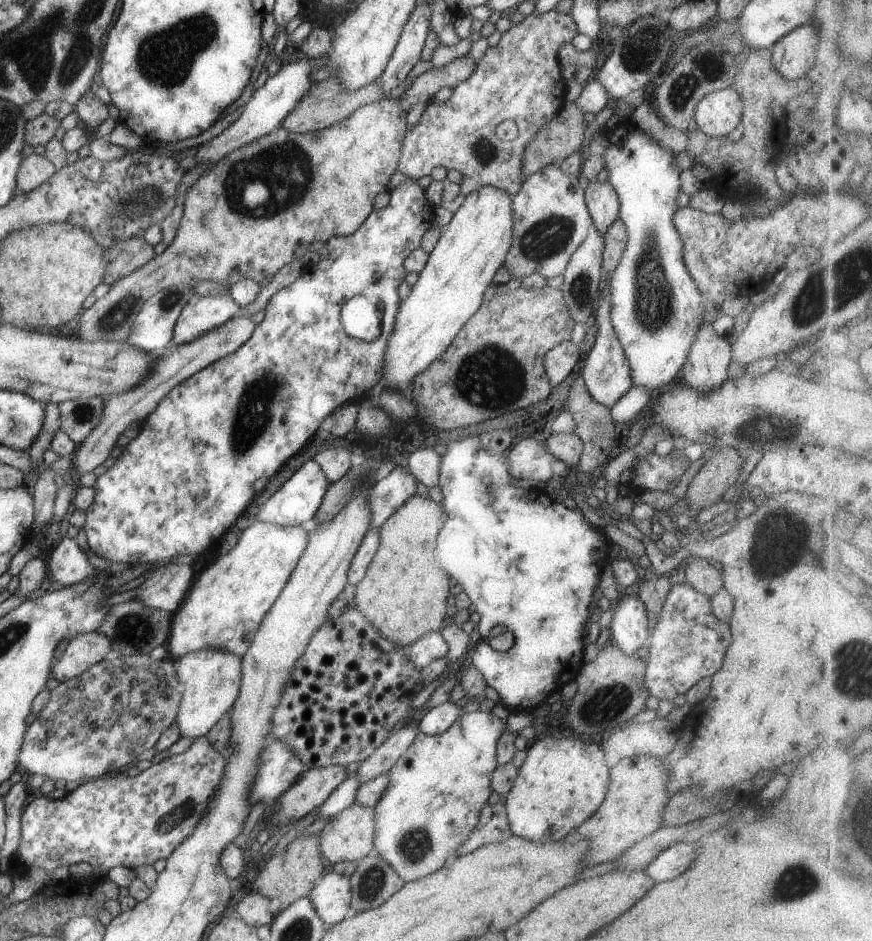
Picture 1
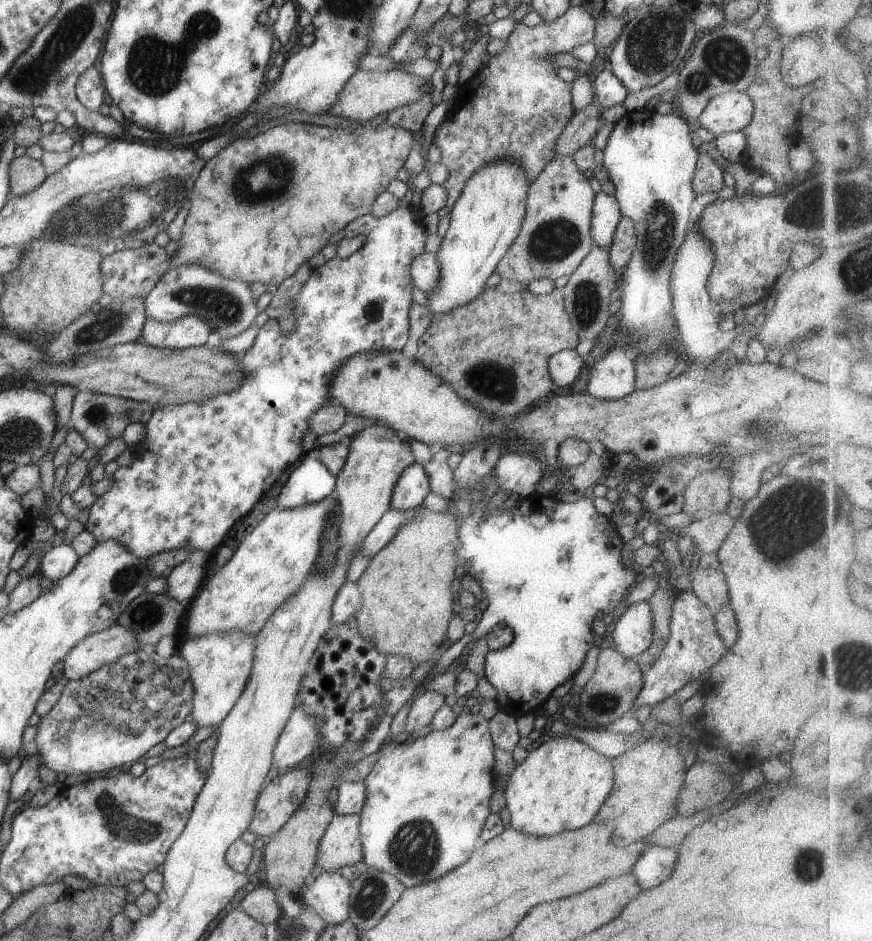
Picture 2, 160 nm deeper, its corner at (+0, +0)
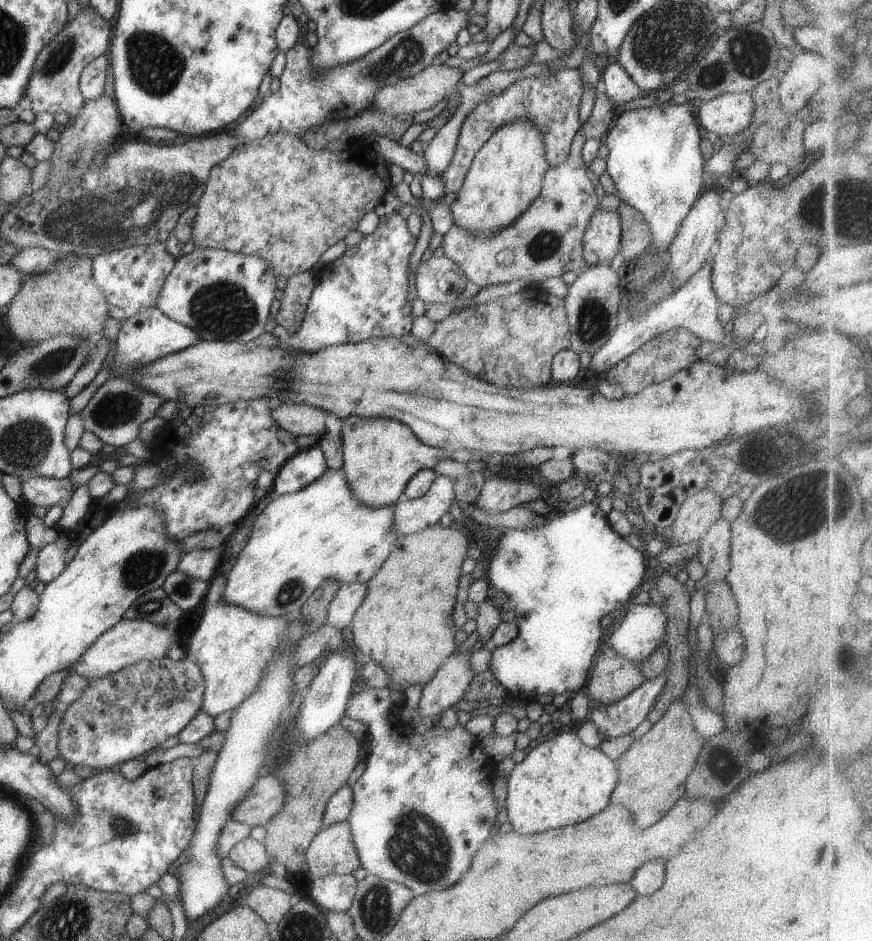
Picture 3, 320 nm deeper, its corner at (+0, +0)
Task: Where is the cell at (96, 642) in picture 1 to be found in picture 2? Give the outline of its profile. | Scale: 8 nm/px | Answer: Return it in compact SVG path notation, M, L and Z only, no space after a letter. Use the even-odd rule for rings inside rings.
M120 623L83 638L64 659L64 674L68 681L75 681L104 665L118 662L128 653L140 650L136 633Z

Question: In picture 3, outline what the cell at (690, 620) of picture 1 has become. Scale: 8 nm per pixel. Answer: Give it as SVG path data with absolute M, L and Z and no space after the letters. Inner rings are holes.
M667 669L664 675L645 681L642 686L616 702L589 710L588 720L594 722L602 740L628 736L648 718L650 707L662 692L669 671Z

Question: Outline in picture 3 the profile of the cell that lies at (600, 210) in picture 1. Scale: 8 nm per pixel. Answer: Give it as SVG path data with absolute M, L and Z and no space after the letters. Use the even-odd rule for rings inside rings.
M596 209L583 236L586 268L609 263L620 249L621 222L618 211Z

